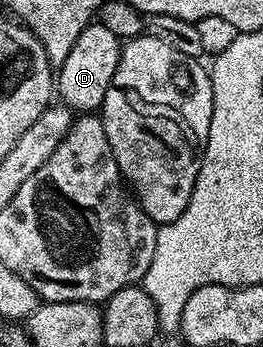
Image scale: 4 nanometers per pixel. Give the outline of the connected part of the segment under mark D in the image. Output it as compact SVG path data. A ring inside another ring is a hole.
M99 20L92 21L90 26L77 36L77 44L73 44L73 52L57 66L57 94L62 105L71 107L75 112L95 112L102 107L105 92L109 92L109 84L113 80L113 72L117 72L121 39L114 35Z

